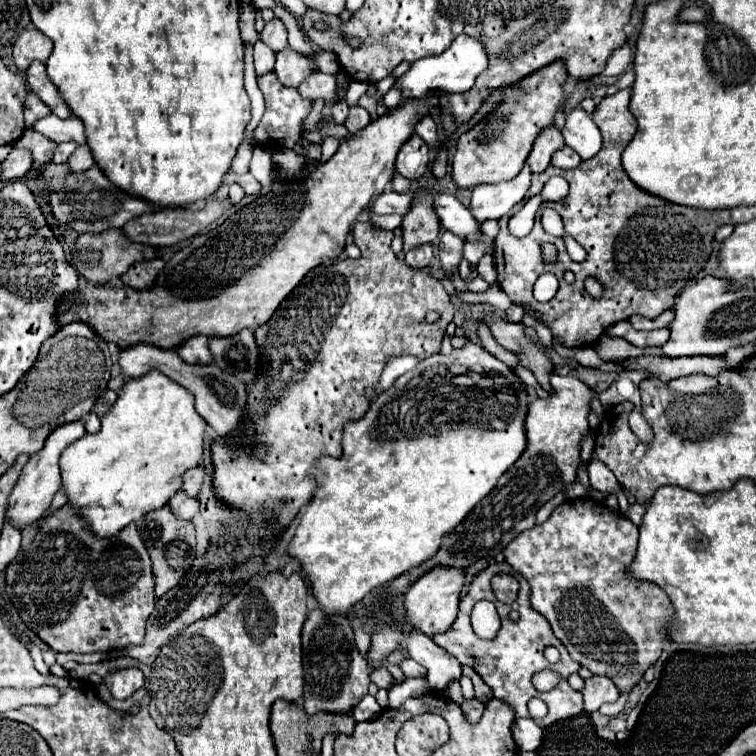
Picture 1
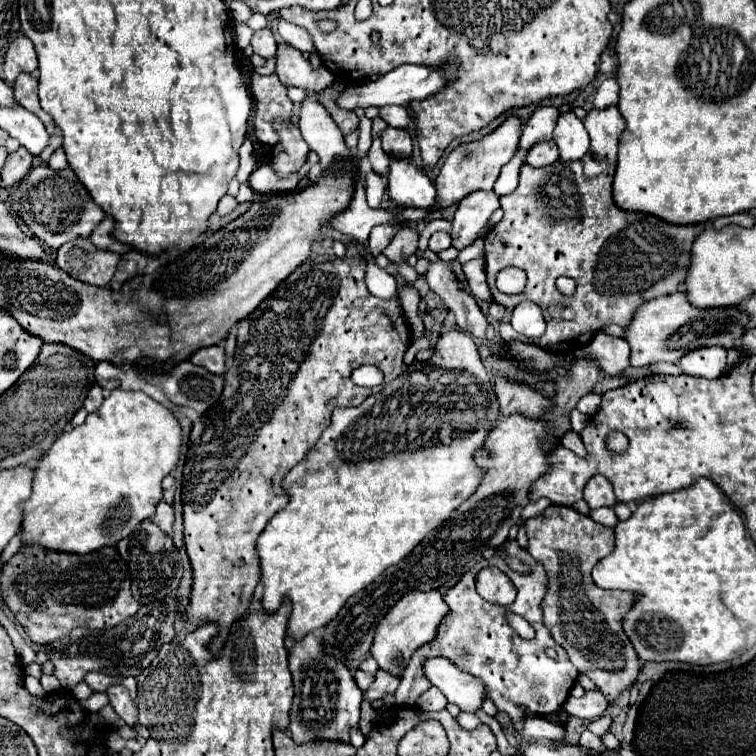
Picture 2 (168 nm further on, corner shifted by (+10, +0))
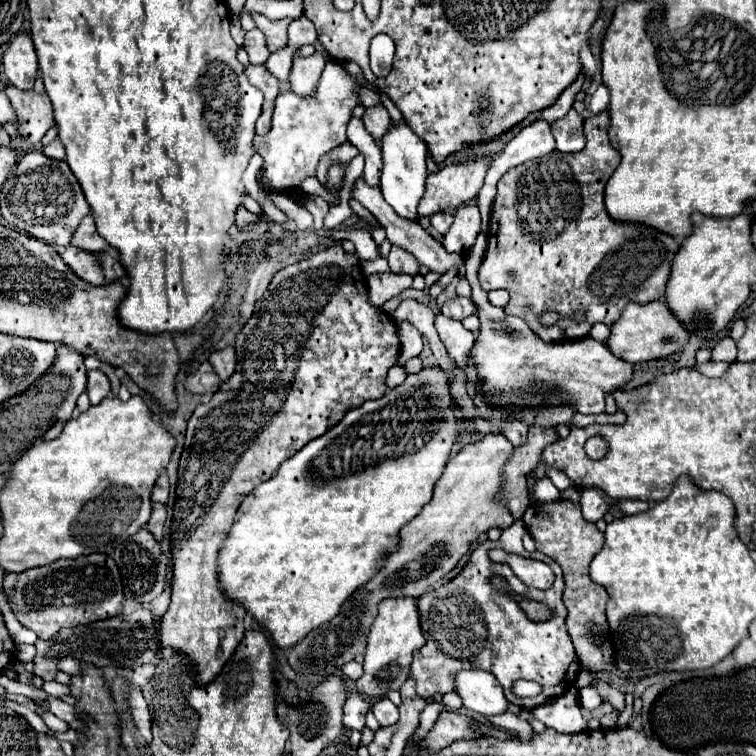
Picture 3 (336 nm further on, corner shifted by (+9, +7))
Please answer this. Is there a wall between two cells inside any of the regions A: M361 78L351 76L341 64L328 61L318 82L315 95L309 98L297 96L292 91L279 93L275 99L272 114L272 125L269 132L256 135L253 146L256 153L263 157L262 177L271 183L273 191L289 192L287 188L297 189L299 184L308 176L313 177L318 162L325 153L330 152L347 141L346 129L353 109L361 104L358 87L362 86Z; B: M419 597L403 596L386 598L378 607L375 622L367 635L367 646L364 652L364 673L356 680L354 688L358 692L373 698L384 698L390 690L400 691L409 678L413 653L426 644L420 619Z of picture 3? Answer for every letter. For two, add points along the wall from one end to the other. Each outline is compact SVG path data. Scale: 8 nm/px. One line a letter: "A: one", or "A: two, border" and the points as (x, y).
A: one
B: one

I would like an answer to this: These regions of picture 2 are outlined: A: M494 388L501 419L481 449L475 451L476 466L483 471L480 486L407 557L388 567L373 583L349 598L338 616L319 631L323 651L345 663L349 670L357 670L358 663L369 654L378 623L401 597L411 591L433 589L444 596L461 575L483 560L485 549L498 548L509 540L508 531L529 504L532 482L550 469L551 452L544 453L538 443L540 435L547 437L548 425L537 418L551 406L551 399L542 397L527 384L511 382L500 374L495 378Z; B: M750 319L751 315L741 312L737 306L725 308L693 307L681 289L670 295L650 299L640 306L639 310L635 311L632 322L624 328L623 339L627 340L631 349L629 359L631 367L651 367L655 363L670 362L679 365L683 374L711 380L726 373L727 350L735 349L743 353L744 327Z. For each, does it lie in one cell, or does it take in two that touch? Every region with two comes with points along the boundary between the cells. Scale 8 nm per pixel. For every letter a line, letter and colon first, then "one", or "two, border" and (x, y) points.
A: two, border (501, 418), (513, 412), (522, 414), (527, 418), (536, 418)
B: two, border (727, 349), (718, 344), (700, 346), (684, 354), (677, 361), (677, 364)

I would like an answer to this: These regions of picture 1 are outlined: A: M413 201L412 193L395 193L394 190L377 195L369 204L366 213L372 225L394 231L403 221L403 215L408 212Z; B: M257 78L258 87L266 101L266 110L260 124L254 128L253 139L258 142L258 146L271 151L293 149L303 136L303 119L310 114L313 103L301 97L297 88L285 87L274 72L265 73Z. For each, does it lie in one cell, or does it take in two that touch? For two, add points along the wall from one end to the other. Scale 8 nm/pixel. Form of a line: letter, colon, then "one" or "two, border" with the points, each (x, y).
A: two, border (368, 214), (396, 213), (402, 215)
B: one

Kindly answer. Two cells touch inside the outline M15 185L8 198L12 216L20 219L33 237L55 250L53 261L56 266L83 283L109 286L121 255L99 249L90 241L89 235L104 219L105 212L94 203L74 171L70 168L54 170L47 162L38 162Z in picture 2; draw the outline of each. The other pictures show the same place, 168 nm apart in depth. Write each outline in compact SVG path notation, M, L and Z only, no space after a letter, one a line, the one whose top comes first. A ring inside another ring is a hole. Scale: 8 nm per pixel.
M38 162L15 185L8 198L12 216L20 219L33 237L43 241L52 250L60 249L76 239L89 238L92 230L104 219L104 210L94 203L87 187L70 168L54 170L47 162Z
M81 238L55 250L53 261L72 278L95 287L105 287L109 286L116 272L120 256L99 249L89 238Z

